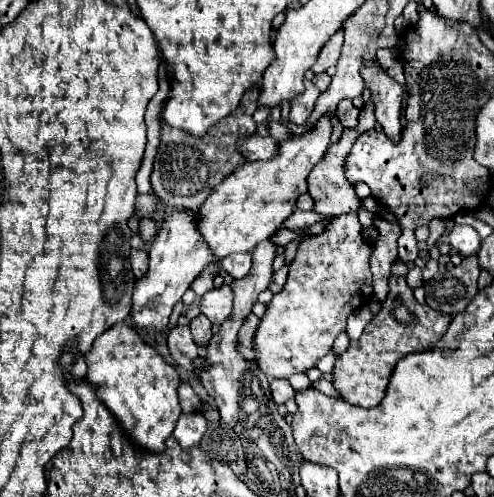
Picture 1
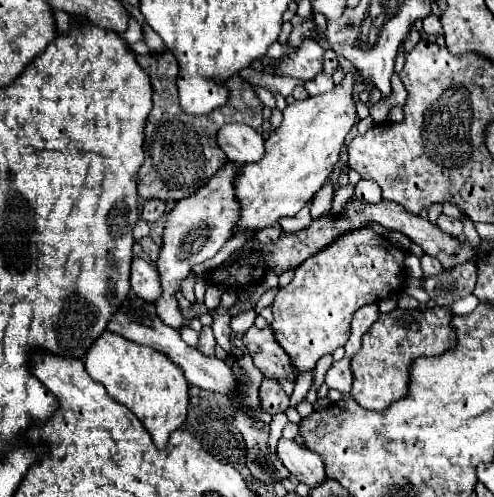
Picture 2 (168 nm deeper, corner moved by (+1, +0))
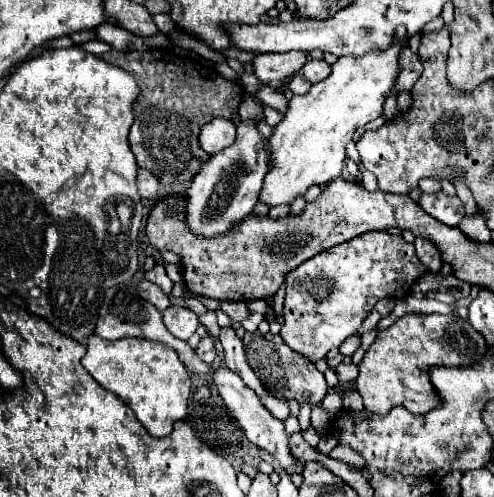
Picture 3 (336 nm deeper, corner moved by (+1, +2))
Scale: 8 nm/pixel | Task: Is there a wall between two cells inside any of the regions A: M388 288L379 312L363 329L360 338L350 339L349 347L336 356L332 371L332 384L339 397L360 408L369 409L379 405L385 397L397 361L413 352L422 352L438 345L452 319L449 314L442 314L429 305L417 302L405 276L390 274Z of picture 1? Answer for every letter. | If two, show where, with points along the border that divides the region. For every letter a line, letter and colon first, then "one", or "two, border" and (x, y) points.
A: one

